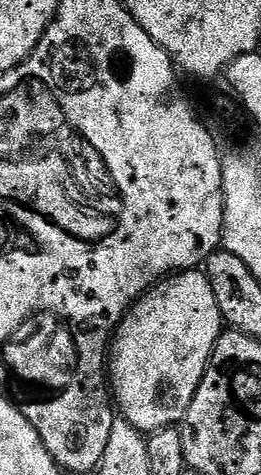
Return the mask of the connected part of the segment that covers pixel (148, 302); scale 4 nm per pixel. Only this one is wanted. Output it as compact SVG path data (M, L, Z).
M198 269L175 272L159 280L145 295L139 296L131 305L130 312L122 318L108 350L108 385L121 420L132 423L132 427L144 435L177 426L186 416L223 332L222 312L205 272Z

